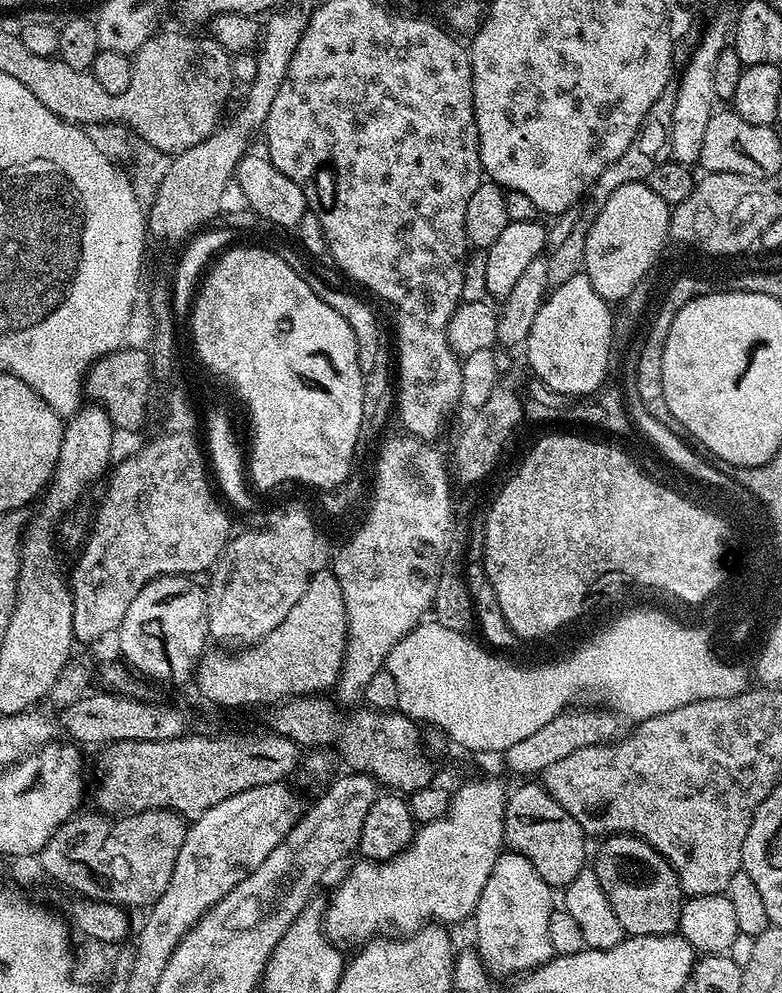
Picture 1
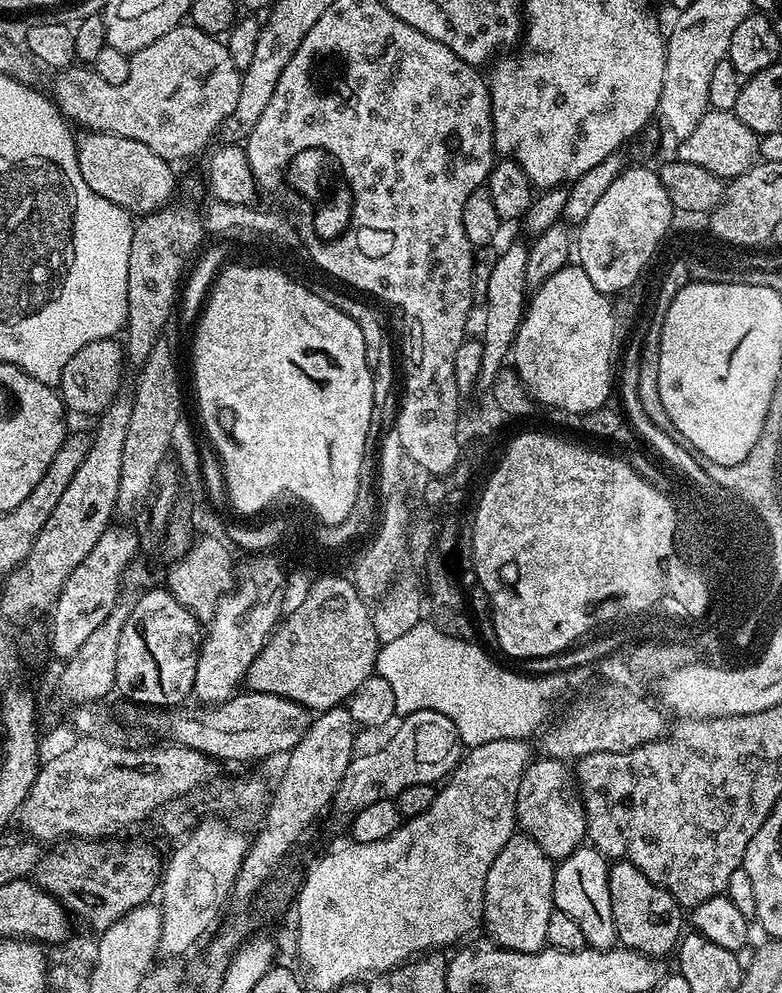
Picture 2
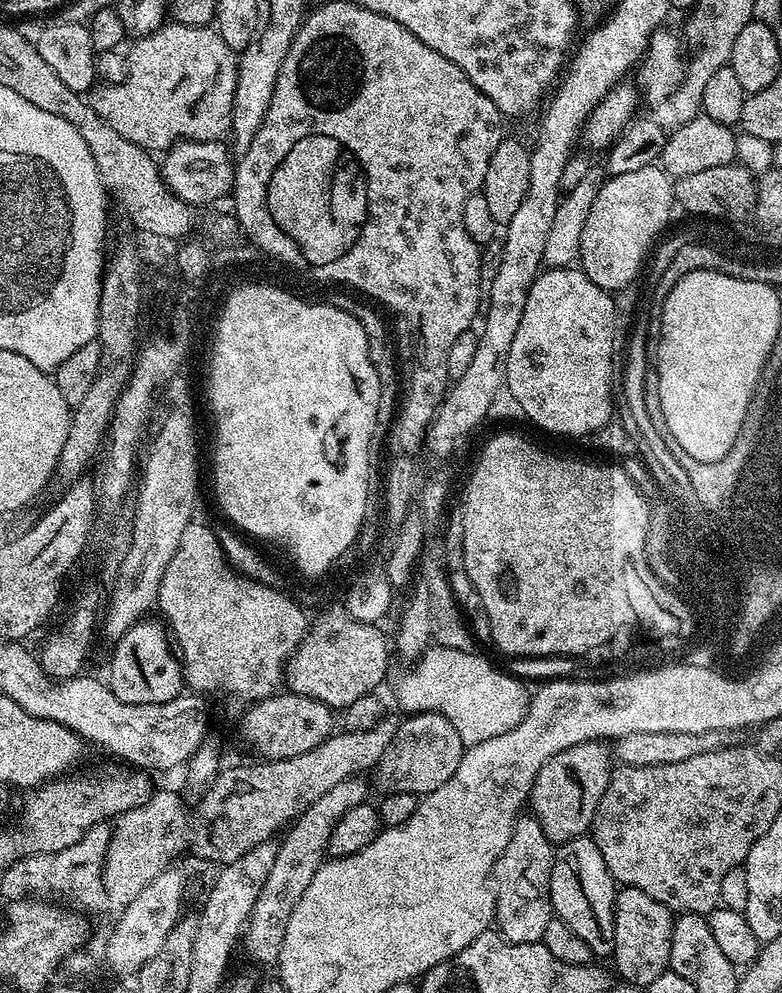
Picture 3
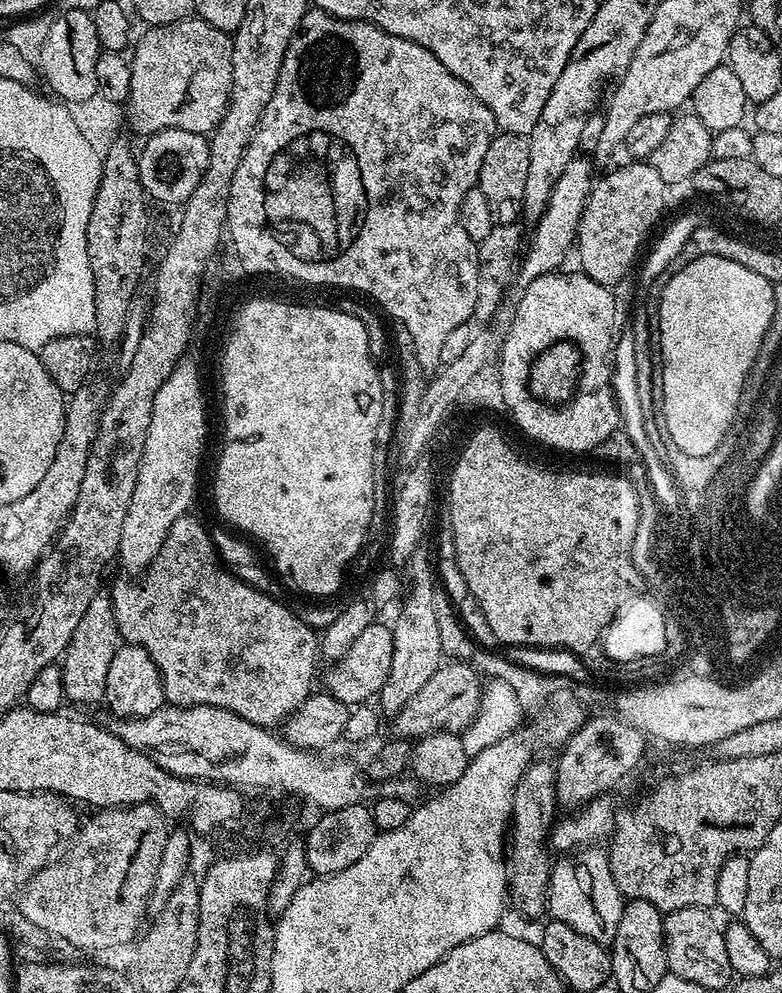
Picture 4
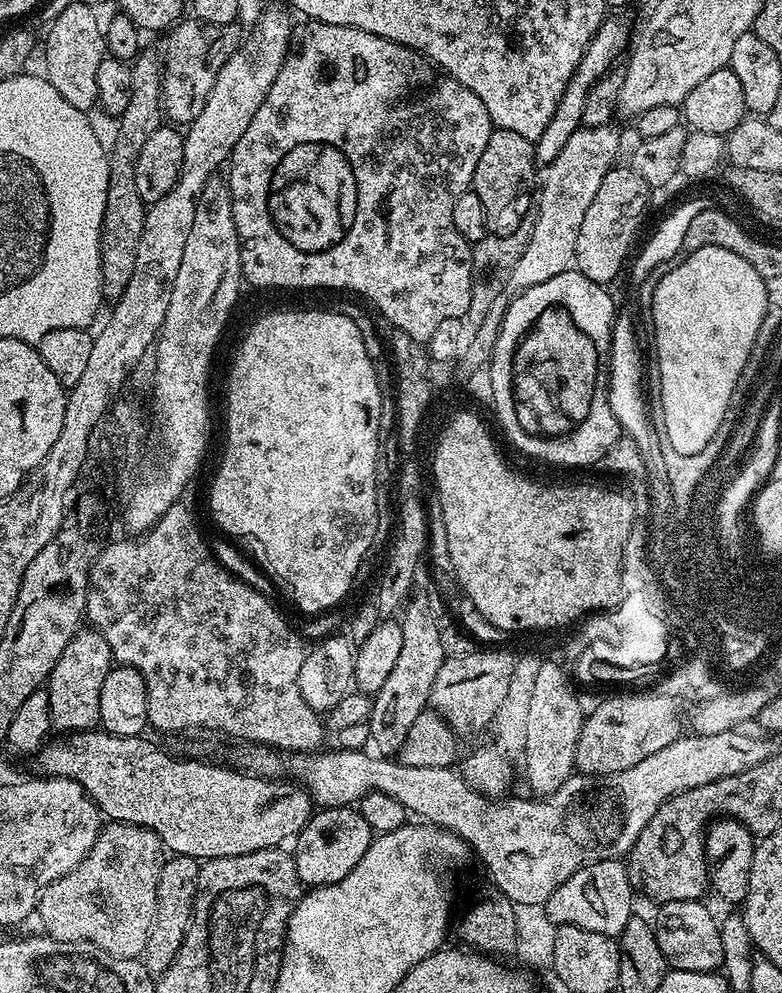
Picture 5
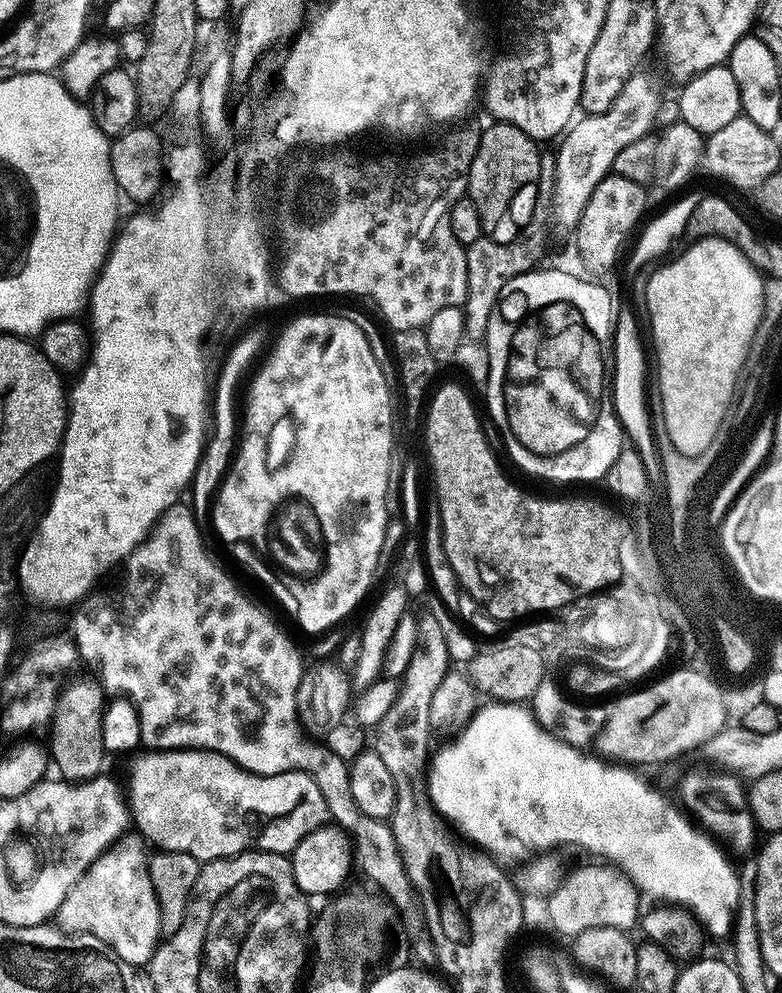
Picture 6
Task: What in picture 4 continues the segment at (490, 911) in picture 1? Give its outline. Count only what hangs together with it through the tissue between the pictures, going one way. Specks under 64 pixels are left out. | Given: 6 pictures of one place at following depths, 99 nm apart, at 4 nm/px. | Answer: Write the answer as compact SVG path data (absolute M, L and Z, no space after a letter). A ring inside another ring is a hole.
M537 759L528 767L518 786L510 821L510 871L508 874L510 900L511 903L516 903L528 916L536 916L539 912L543 913L548 902L548 883L552 877L554 863L553 857L548 857L548 852L550 853L550 833L554 827L554 821L557 819L556 808L558 809L555 767L551 763L547 764L546 761Z

